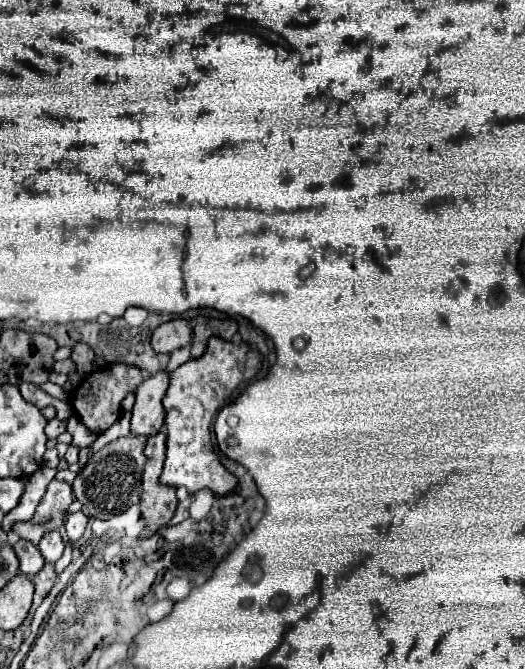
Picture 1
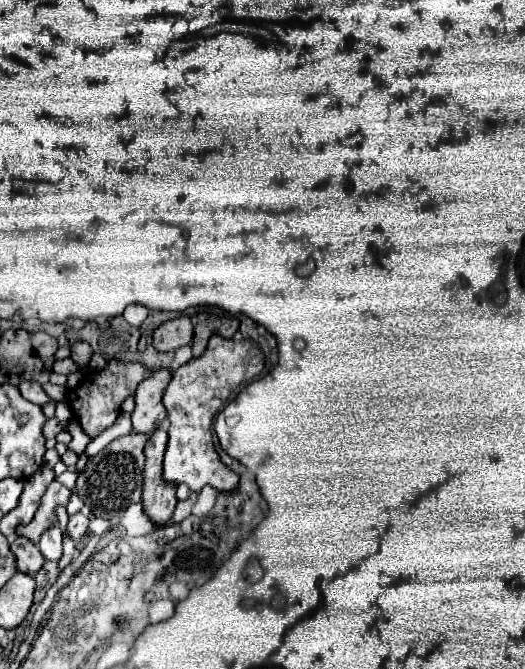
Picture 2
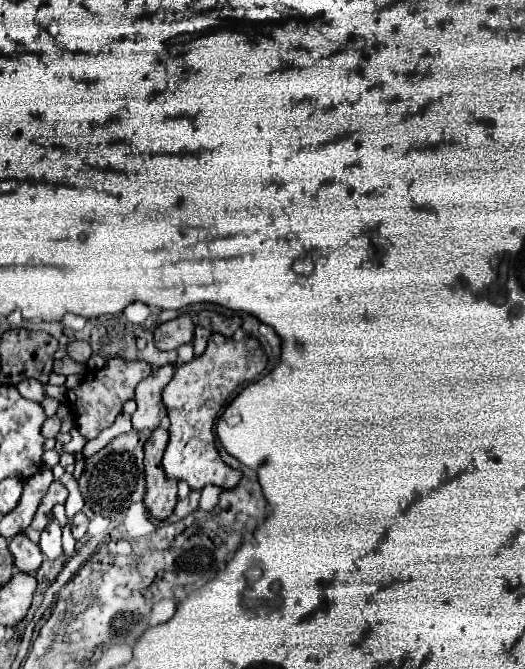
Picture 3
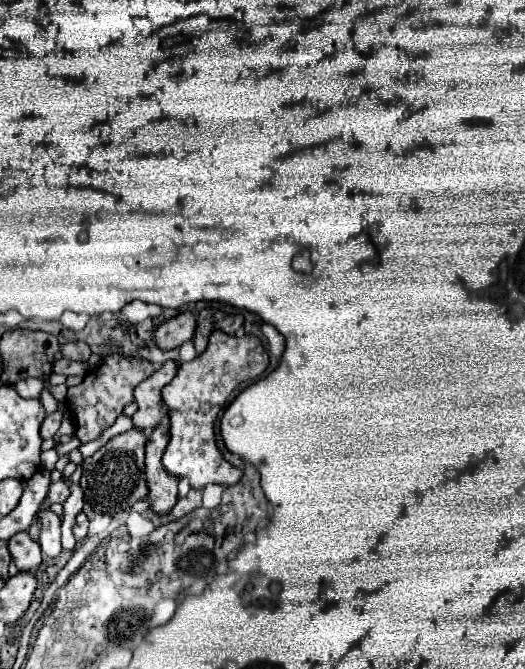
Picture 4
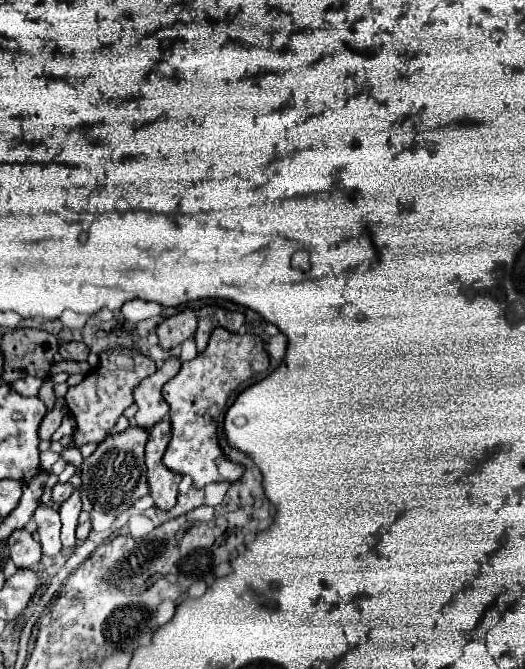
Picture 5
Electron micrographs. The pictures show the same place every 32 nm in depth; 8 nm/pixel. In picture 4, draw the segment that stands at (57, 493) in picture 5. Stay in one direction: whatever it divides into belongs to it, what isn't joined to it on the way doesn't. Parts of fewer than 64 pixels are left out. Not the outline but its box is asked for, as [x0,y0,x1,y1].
[48,480,70,504]

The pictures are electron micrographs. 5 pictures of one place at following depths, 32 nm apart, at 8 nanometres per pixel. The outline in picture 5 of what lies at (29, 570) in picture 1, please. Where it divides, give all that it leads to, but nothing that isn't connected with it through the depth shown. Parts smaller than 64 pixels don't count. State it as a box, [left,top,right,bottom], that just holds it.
[8,528,40,568]

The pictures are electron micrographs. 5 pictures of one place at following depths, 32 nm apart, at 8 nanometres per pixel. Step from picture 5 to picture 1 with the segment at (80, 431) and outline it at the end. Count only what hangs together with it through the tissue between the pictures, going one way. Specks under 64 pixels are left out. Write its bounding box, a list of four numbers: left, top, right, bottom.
[70,364,144,434]

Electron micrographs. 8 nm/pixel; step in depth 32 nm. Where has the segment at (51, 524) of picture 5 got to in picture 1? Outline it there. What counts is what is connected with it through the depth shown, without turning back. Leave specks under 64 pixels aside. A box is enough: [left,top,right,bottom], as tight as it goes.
[38,530,64,562]

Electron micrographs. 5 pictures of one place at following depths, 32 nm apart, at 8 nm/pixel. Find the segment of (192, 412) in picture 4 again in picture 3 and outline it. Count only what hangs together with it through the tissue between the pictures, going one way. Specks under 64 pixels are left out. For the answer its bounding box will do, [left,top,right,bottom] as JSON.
[162,332,248,490]

